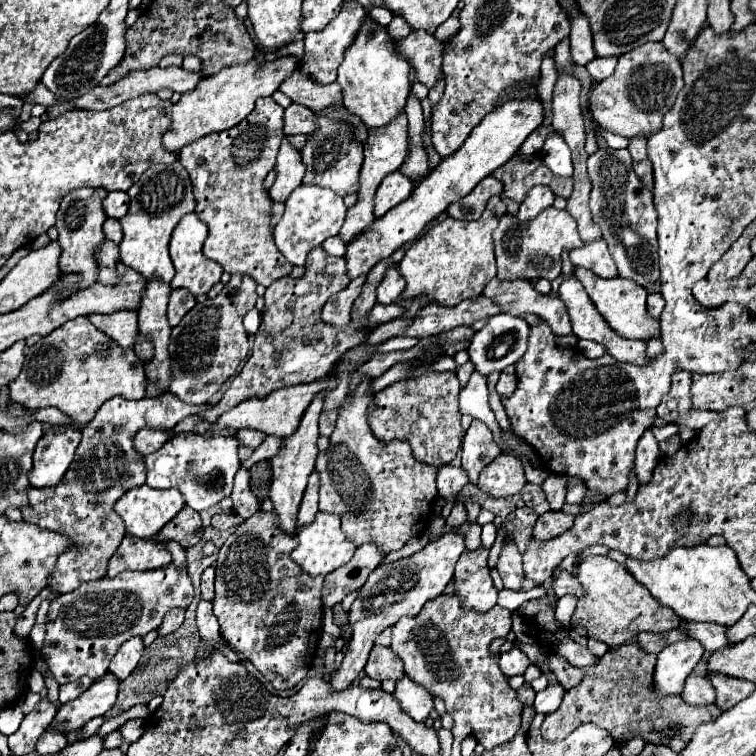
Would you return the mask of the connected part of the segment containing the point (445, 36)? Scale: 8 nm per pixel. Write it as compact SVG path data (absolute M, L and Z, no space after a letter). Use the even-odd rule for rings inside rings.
M449 17L445 23L441 23L435 31L435 37L441 41L449 41L455 33L459 31L459 19L457 17Z

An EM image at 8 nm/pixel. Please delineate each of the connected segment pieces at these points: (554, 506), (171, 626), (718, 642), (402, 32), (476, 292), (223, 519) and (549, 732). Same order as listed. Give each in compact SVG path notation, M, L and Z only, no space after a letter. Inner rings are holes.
M549 475L543 489L547 493L547 501L551 503L551 511L561 511L565 503L565 479L561 475Z
M177 607L171 609L171 611L163 617L163 623L157 627L159 637L169 635L169 633L173 633L175 629L179 629L181 623L183 623L183 615L185 615L185 609L177 609Z
M681 621L679 629L683 629L683 633L689 633L689 637L697 639L703 643L703 647L707 651L717 651L727 647L727 637L725 637L725 627L723 625L699 625L697 621L689 623L689 621Z
M395 15L393 21L387 25L387 31L389 31L389 35L391 35L393 39L399 41L399 39L407 37L407 33L411 33L411 27L407 25L407 21L403 21L403 17Z
M499 195L491 197L481 219L459 221L453 217L443 219L433 225L425 235L421 235L405 253L399 263L399 273L405 277L407 287L403 299L431 297L439 305L459 305L465 299L479 297L483 287L491 277L497 275L495 251L493 251L493 231L499 217L507 213L507 207Z
M219 513L219 515L215 515L213 517L213 521L211 521L211 525L215 527L215 529L219 529L219 531L225 531L225 529L229 529L229 527L235 527L235 525L241 525L245 519L241 517L241 515L237 515L237 513Z
M637 641L625 643L617 649L609 649L599 665L587 667L587 675L581 685L567 691L561 707L547 715L541 727L545 741L565 739L577 725L595 723L599 729L605 729L617 745L627 743L635 735L645 743L667 745L673 751L683 751L693 737L697 725L715 721L721 715L721 709L713 703L709 705L687 705L679 695L677 697L655 697L651 693L651 677L655 671L655 655L645 653Z

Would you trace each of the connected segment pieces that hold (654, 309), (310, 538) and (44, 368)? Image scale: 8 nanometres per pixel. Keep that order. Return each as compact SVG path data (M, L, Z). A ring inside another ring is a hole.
M651 293L651 295L647 297L647 311L649 311L651 317L659 319L663 307L665 307L665 299L661 297L661 293Z
M317 513L315 521L307 527L297 529L295 539L299 541L299 547L291 553L293 561L309 575L327 575L335 569L339 569L341 565L345 565L347 561L351 561L353 553L355 553L355 543L347 541L345 533L341 531L341 519L339 515L327 515L327 513Z
M77 317L27 349L23 369L9 383L9 389L11 399L27 409L57 407L73 417L73 421L87 425L107 399L115 395L129 400L145 398L146 385L143 365L133 349L115 345L115 341L99 333L87 317ZM55 369L59 371L57 375Z

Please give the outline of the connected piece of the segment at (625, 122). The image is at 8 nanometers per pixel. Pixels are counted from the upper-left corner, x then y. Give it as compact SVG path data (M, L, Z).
M645 43L619 57L615 73L591 87L589 109L595 123L621 137L649 137L661 129L663 115L675 103L675 97L683 89L681 61L673 53L663 49L663 43Z

